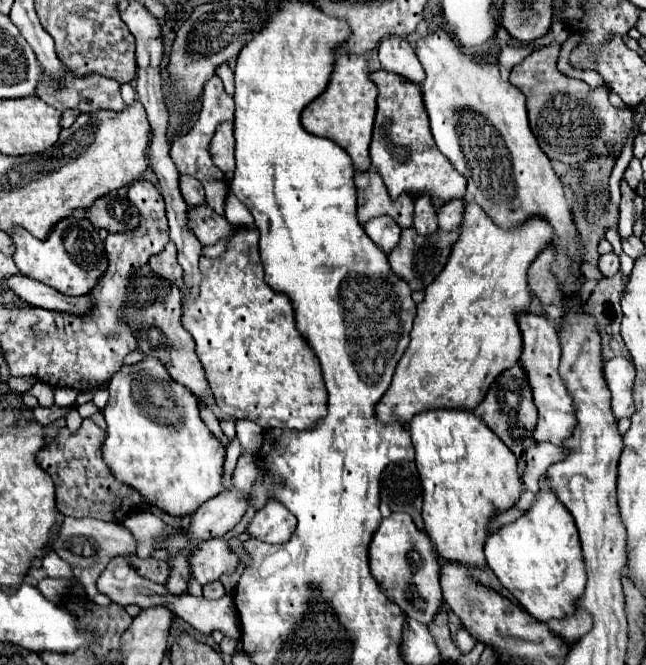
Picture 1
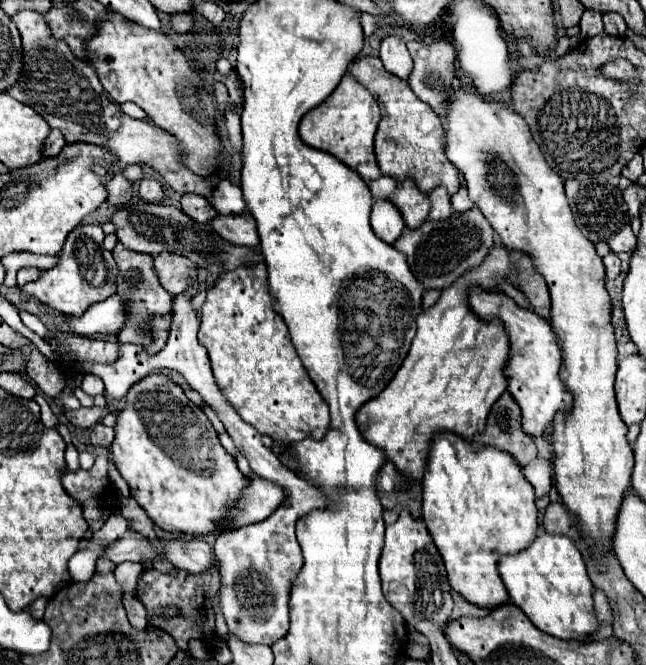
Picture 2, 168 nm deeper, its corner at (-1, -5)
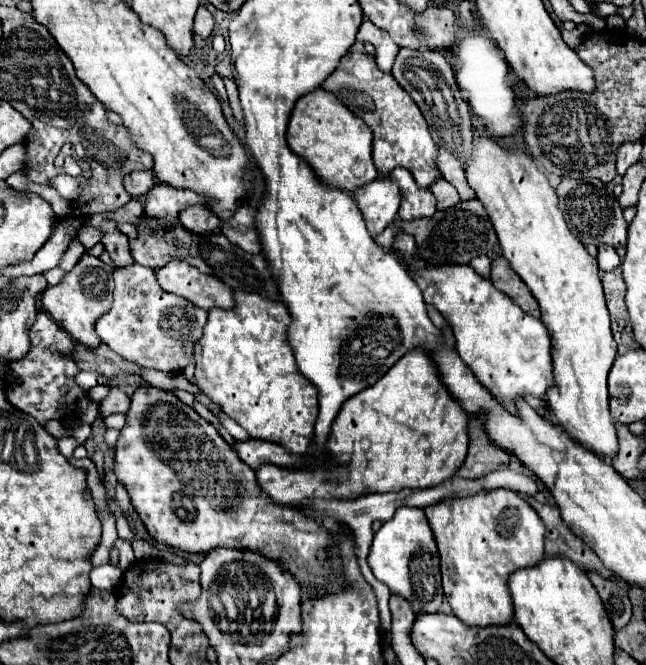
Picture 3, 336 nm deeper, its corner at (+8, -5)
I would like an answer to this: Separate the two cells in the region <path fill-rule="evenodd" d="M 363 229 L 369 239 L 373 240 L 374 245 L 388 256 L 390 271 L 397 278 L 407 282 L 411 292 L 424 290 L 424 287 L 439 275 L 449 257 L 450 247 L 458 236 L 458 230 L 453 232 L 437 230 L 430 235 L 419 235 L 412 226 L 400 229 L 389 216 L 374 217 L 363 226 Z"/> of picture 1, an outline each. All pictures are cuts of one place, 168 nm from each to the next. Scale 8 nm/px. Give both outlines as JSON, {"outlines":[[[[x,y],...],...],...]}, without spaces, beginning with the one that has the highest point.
{"outlines":[[[[389,216],[374,217],[363,226],[363,229],[369,239],[373,240],[374,245],[385,253],[385,256],[389,256],[389,253],[396,249],[402,231]]],[[[413,227],[402,229],[400,240],[396,249],[393,249],[388,256],[390,271],[397,278],[407,282],[411,292],[424,290],[428,283],[432,283],[436,275],[439,275],[442,267],[450,254],[450,247],[457,240],[458,230],[453,232],[444,232],[437,230],[430,235],[419,235]]]]}

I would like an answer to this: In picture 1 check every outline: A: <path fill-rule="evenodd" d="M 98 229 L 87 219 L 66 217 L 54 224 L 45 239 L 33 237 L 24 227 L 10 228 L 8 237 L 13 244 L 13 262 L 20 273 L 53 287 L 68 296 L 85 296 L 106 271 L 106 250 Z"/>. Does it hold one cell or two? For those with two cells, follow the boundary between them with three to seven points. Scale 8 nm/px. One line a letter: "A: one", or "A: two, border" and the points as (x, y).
A: one

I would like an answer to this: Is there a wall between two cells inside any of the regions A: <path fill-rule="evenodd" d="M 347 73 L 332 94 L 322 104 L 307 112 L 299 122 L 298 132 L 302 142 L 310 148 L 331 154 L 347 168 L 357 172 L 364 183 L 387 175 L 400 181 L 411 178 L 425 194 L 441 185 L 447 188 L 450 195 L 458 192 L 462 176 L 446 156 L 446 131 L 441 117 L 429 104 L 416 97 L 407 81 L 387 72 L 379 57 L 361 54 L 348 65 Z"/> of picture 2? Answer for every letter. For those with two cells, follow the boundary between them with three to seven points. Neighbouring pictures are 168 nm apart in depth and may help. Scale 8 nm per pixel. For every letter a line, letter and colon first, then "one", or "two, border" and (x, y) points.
A: two, border (348, 75), (373, 97), (380, 108), (380, 119), (374, 135), (374, 155), (383, 174)

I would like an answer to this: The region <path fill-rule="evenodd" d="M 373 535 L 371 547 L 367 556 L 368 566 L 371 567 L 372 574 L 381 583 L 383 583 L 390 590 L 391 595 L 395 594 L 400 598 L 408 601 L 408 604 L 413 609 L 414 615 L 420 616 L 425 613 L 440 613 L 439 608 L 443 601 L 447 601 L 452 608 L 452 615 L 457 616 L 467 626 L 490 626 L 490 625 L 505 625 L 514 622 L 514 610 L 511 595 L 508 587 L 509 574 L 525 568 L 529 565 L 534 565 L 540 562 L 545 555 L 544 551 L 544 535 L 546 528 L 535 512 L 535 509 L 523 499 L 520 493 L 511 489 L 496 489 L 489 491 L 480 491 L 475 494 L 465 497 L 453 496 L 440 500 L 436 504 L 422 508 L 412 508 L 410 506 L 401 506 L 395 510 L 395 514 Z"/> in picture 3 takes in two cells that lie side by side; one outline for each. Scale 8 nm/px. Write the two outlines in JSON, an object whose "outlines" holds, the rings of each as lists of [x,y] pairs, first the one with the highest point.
{"outlines":[[[[511,489],[480,491],[465,497],[453,496],[424,508],[425,516],[438,548],[440,574],[445,601],[467,626],[505,625],[514,622],[514,610],[508,587],[509,574],[540,562],[545,555],[546,528],[535,509],[520,493]]],[[[401,506],[373,535],[367,556],[372,574],[395,594],[408,601],[414,615],[440,613],[445,601],[440,574],[440,558],[433,532],[422,508]]]]}

